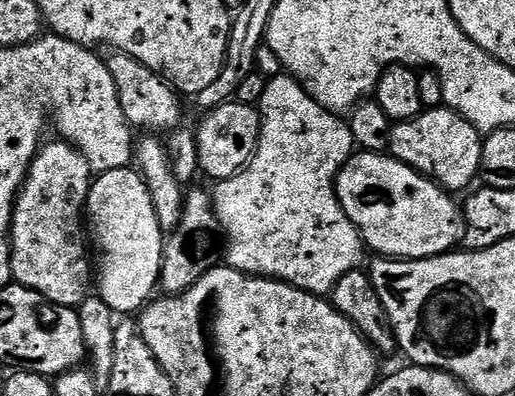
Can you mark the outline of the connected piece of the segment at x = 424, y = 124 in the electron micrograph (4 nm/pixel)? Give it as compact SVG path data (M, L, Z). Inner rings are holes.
M441 108L442 110L423 109L421 114L406 121L399 121L390 131L389 153L397 162L403 162L417 170L419 174L426 175L432 181L438 183L443 190L455 192L462 190L473 178L479 177L482 169L482 143L483 135L468 120L461 118L455 110Z

